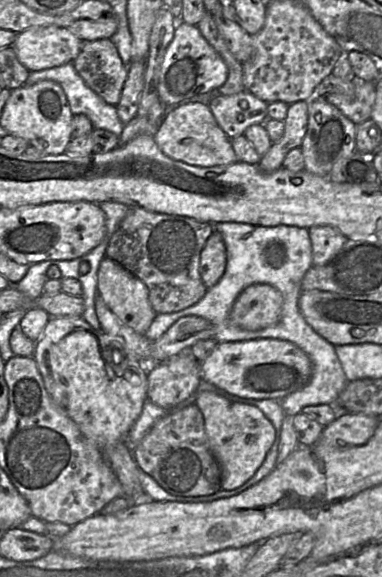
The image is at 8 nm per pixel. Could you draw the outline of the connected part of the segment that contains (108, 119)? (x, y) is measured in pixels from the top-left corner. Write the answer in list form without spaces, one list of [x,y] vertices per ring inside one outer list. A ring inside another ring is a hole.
[[[73,63],[30,72],[24,85],[31,86],[43,80],[54,81],[63,88],[73,115],[84,114],[95,129],[108,130],[121,136],[125,125],[118,117],[116,106],[105,102],[86,85]]]

